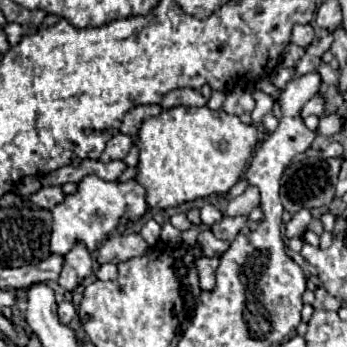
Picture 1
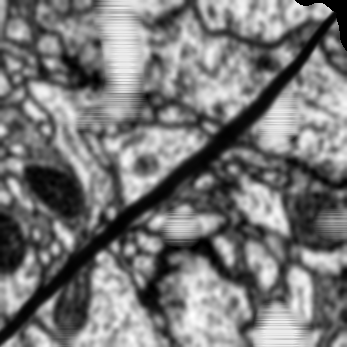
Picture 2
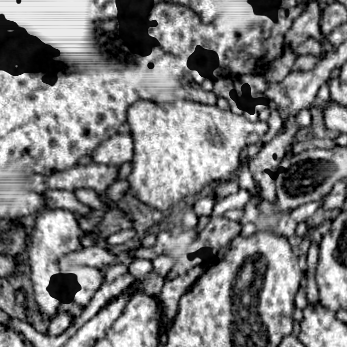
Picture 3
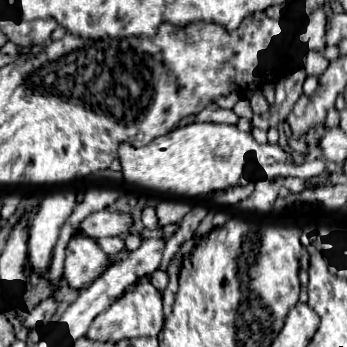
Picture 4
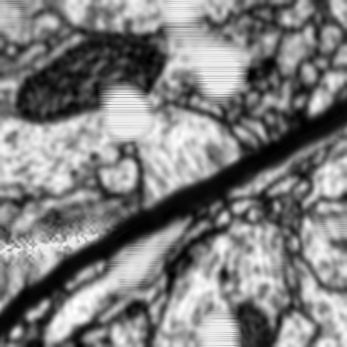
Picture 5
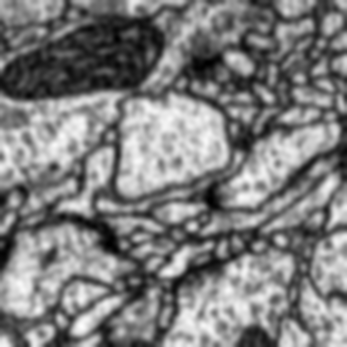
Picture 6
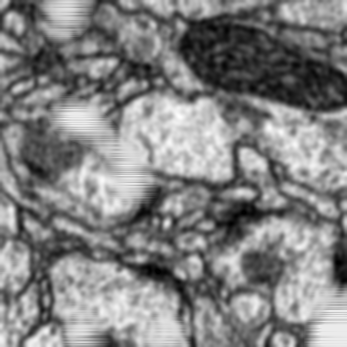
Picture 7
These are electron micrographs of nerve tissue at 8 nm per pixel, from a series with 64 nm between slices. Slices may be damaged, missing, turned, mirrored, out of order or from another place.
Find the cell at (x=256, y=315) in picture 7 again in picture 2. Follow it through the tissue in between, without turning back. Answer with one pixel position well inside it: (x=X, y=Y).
(x=262, y=269)

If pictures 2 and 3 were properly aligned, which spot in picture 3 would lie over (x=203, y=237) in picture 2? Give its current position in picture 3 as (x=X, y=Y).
(x=133, y=262)

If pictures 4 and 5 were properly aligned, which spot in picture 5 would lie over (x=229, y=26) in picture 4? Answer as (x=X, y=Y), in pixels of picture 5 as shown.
(x=219, y=26)

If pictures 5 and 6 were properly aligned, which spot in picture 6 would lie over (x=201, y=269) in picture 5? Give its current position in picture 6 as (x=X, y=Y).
(x=212, y=289)

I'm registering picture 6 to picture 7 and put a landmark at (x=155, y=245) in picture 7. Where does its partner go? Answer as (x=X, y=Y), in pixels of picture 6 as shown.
(x=205, y=242)

